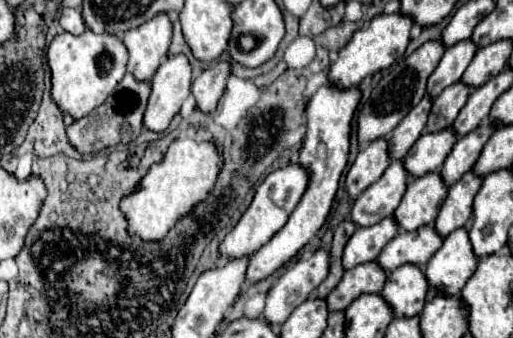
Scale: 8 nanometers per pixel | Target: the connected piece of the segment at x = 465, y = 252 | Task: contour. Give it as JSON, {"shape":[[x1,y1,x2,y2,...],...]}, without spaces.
{"shape":[[457,228,427,262,425,274,429,284,441,294,461,294,477,262,479,258,471,248,471,240,467,240,467,228]]}

